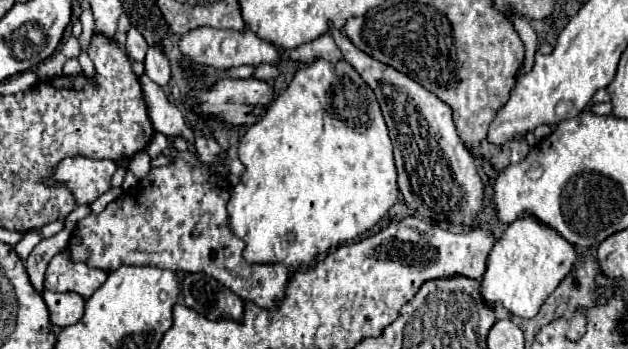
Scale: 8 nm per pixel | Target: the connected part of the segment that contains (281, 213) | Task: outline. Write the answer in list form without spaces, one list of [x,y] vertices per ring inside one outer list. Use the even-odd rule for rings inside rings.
[[[317,58],[313,64],[297,70],[297,74],[291,78],[287,88],[269,104],[269,108],[265,108],[265,114],[255,124],[251,124],[247,128],[247,132],[241,138],[241,144],[239,144],[239,160],[245,164],[245,172],[241,176],[241,182],[231,192],[227,210],[229,210],[229,216],[231,216],[231,230],[241,240],[245,240],[243,258],[247,262],[255,262],[255,264],[281,262],[287,268],[307,266],[319,252],[327,252],[329,248],[339,246],[343,242],[349,242],[353,238],[357,238],[359,234],[367,232],[369,228],[373,228],[399,198],[397,170],[395,170],[395,162],[393,162],[393,144],[391,144],[383,114],[381,114],[381,108],[379,108],[379,102],[377,102],[373,90],[357,74],[357,70],[345,60],[329,62],[329,60]]]

